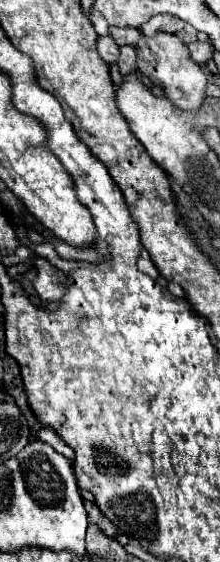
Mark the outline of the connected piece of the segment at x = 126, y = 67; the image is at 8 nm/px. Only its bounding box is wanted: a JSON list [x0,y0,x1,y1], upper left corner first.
[117,45,137,73]

